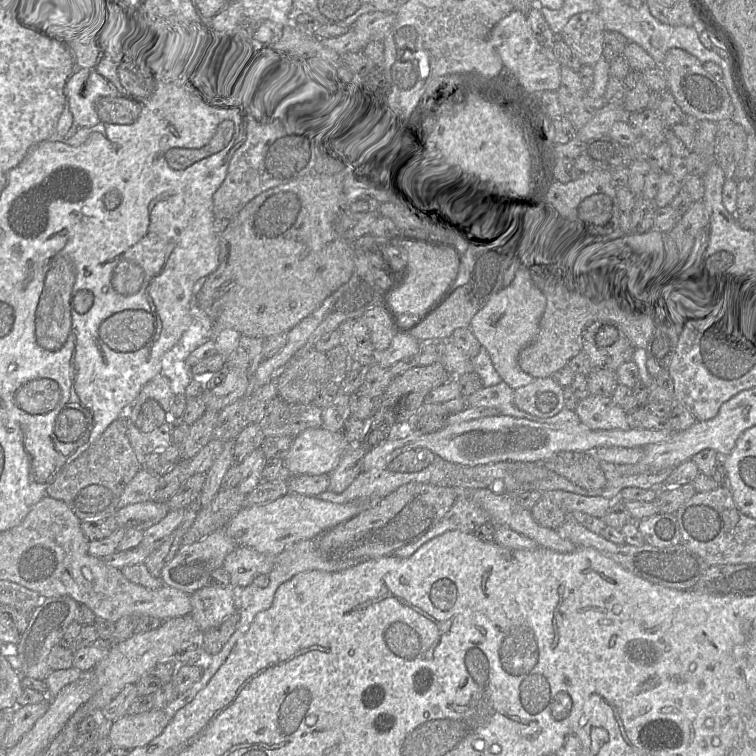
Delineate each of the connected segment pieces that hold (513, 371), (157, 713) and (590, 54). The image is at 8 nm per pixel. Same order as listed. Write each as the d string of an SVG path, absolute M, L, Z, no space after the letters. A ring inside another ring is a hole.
M525 263L514 280L503 287L476 312L470 329L490 355L501 379L512 389L531 383L534 378L518 364L520 351L539 333L539 322L548 305L548 290L532 263Z
M159 709L136 715L126 714L109 724L111 746L128 751L143 747L158 737L171 719Z
M593 12L572 16L562 29L562 40L582 65L594 66L602 57L605 25Z

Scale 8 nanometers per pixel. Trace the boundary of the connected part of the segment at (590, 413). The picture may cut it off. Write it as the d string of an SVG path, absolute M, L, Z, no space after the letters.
M589 394L574 410L580 421L594 430L629 430L627 412L612 397Z

